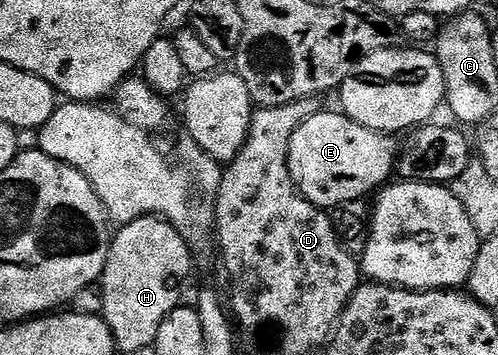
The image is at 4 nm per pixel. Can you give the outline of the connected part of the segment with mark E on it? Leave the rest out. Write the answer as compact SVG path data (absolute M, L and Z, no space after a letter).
M323 110L311 114L290 140L288 167L292 182L303 198L321 208L367 199L368 193L379 191L393 177L398 166L397 139L366 128L343 112Z

